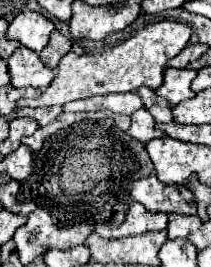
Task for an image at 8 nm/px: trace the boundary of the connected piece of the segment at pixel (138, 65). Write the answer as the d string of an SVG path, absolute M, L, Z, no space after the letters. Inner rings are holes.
M158 21L150 23L126 41L114 45L108 51L90 53L90 55L76 55L66 53L60 59L56 69L56 77L50 87L38 99L18 99L18 107L42 107L42 105L64 105L74 99L86 99L94 95L108 95L108 93L128 93L136 91L138 87L146 85L150 89L158 89L162 85L162 75L166 61L176 57L190 41L192 29L180 21Z

